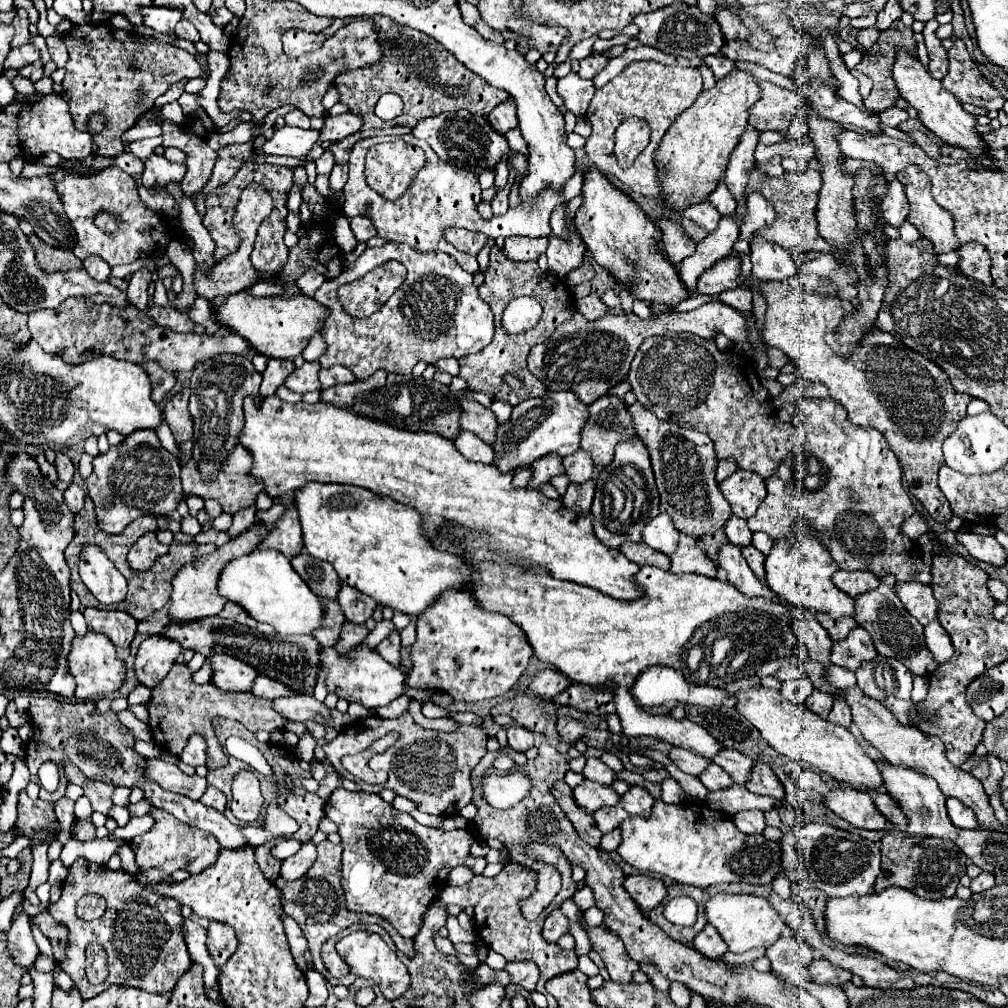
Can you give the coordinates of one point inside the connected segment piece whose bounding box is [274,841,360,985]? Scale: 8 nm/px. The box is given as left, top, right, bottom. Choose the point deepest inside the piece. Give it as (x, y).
(316, 902)

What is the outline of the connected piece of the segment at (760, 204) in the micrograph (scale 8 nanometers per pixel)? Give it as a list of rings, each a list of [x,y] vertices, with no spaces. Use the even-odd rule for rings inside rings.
[[[760,193],[748,197],[748,215],[740,225],[740,239],[750,239],[754,231],[771,225],[776,217],[774,207],[762,199]]]

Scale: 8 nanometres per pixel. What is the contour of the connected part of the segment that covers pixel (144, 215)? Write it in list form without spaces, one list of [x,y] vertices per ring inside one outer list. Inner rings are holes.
[[[110,167],[100,171],[94,177],[78,177],[78,175],[66,175],[62,181],[54,181],[54,189],[60,195],[64,203],[64,211],[76,231],[76,245],[74,245],[74,255],[78,259],[86,259],[88,255],[100,255],[110,267],[114,265],[126,265],[136,261],[140,255],[148,255],[150,251],[164,251],[166,245],[166,231],[172,233],[174,239],[180,239],[180,231],[174,231],[166,225],[160,213],[148,209],[140,197],[136,183],[128,173],[124,173],[118,167]],[[98,213],[110,213],[116,223],[118,231],[116,233],[106,233],[100,231],[94,225],[94,219]]]

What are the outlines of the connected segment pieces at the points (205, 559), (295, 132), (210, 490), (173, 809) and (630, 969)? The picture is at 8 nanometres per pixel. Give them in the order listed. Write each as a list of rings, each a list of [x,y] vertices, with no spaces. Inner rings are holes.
[[[254,523],[252,529],[248,529],[246,533],[240,533],[236,539],[230,539],[226,545],[218,547],[214,553],[210,555],[202,555],[196,561],[184,565],[178,573],[176,579],[172,579],[172,597],[170,597],[170,607],[168,607],[168,617],[172,623],[190,623],[190,621],[198,621],[210,615],[218,615],[224,609],[224,599],[218,597],[216,591],[216,577],[220,577],[220,571],[224,569],[224,563],[232,561],[234,557],[246,555],[248,551],[256,549],[256,543],[260,539],[264,539],[264,535],[268,533],[268,529],[264,525]]]
[[[284,125],[278,131],[274,131],[272,139],[266,139],[266,143],[256,149],[256,155],[284,155],[284,157],[304,157],[312,145],[318,141],[318,131],[304,131],[292,125]]]
[[[186,441],[182,445],[178,445],[182,457],[180,457],[180,467],[182,467],[182,489],[184,489],[184,495],[196,495],[196,497],[202,497],[204,501],[208,499],[214,499],[222,505],[222,511],[224,513],[236,513],[244,507],[250,507],[254,505],[254,499],[256,495],[262,491],[260,483],[256,483],[254,479],[250,479],[248,471],[252,469],[252,457],[248,455],[248,451],[244,451],[244,447],[234,447],[224,459],[222,459],[222,467],[218,471],[218,477],[210,479],[210,477],[204,477],[200,471],[198,471],[198,465],[196,461],[192,459],[192,445],[194,441]]]
[[[156,785],[156,807],[172,813],[180,821],[198,827],[202,831],[212,833],[224,849],[242,849],[248,847],[246,837],[242,835],[240,827],[230,823],[224,813],[212,811],[210,807],[204,807],[202,803],[188,799],[184,795],[168,793],[160,785]]]
[[[586,925],[584,929],[588,933],[592,949],[596,953],[600,953],[610,977],[616,983],[630,983],[632,973],[638,971],[638,963],[628,957],[622,939],[616,933],[612,933],[610,929],[606,931],[604,925],[600,925],[600,927],[588,927]]]

